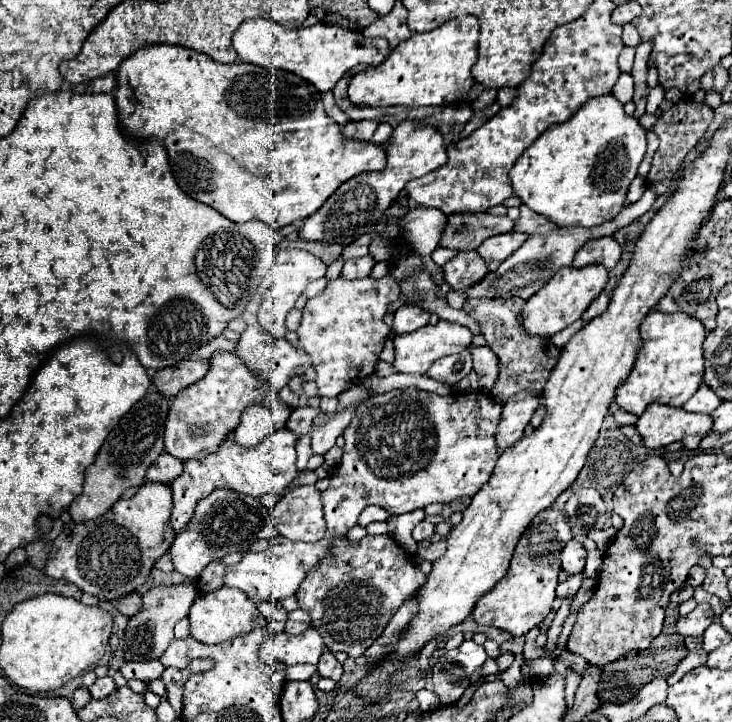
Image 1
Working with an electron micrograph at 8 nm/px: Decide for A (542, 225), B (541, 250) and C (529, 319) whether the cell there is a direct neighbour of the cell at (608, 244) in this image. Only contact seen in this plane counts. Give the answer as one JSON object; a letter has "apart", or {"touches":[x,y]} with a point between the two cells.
{"A":"apart","B":{"touches":[586,242]},"C":{"touches":[591,265]}}

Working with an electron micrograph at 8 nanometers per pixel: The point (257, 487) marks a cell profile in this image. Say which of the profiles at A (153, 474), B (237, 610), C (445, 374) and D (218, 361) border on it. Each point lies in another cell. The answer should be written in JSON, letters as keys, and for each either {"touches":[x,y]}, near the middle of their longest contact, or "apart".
{"A":{"touches":[179,475]},"B":"apart","C":"apart","D":{"touches":[209,453]}}

